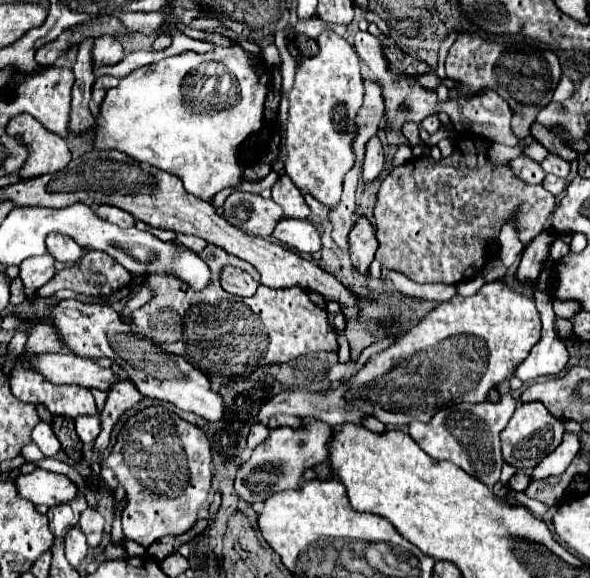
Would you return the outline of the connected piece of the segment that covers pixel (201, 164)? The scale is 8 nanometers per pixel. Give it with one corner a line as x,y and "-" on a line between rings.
215,46
207,54
183,52
165,58
157,64
133,70
129,76
121,78
119,86
107,92
99,114
95,116
97,128
93,148
119,150
139,162
173,172
189,194
205,202
213,202
213,196
219,190
241,184
237,148
247,136
261,130
269,84
271,72
263,66
263,62
255,64
239,46

